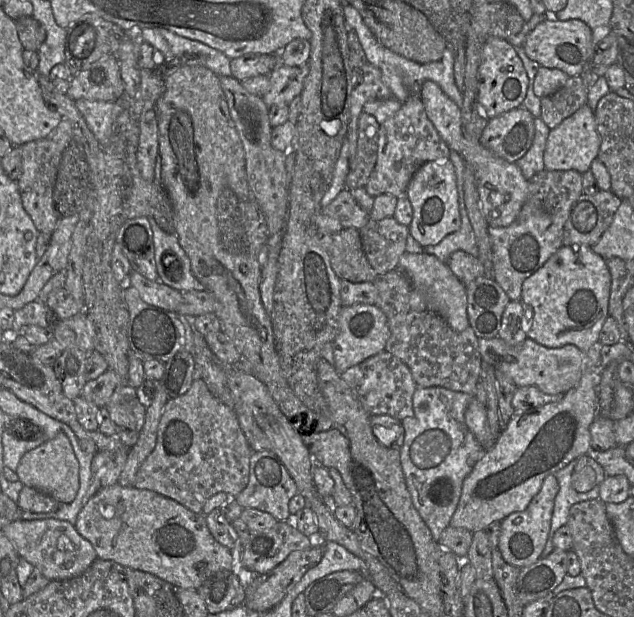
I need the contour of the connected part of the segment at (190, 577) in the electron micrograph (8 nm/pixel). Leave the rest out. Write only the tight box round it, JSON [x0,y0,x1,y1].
[75,483,236,590]

